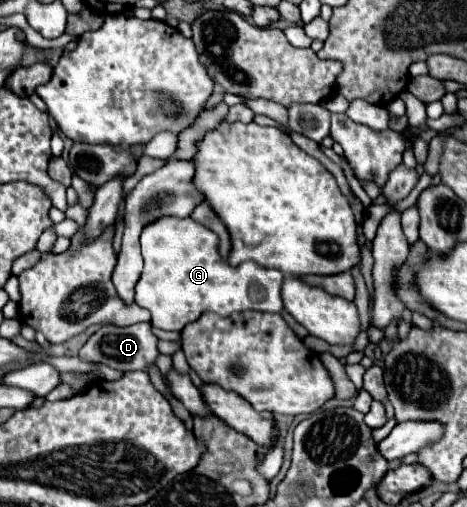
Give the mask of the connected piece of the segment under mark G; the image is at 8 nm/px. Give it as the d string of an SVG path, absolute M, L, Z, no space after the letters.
M158 219L150 223L140 237L144 271L136 285L136 303L152 313L152 325L164 331L182 331L202 313L212 311L230 317L236 311L282 311L282 273L264 269L254 261L232 267L218 253L218 235L194 219Z

